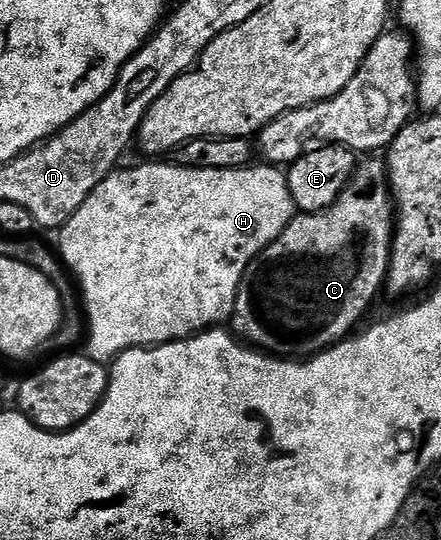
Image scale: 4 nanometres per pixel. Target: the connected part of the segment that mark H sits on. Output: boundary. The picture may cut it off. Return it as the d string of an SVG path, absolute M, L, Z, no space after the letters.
M145 161L142 167L133 167L130 171L121 171L122 169L114 170L112 175L107 176L97 188L90 193L87 201L83 201L83 205L76 213L65 222L65 226L60 228L61 235L61 251L59 247L59 258L66 268L71 272L72 278L79 284L80 294L83 296L83 307L87 312L87 343L89 339L89 348L87 354L90 359L96 363L108 364L110 361L122 355L124 351L129 351L133 347L156 347L159 343L176 343L179 339L188 339L189 336L198 334L202 331L207 331L216 328L218 325L225 325L232 320L233 310L235 309L235 297L237 290L241 284L241 278L245 276L247 265L256 255L263 249L267 249L267 245L271 245L271 241L275 241L279 237L279 233L283 233L283 229L287 226L295 214L293 198L291 197L291 189L289 188L289 180L286 172L281 171L277 167L253 167L254 165L246 165L243 167L198 167L196 165L184 165L185 167L164 167L164 162L161 161Z

